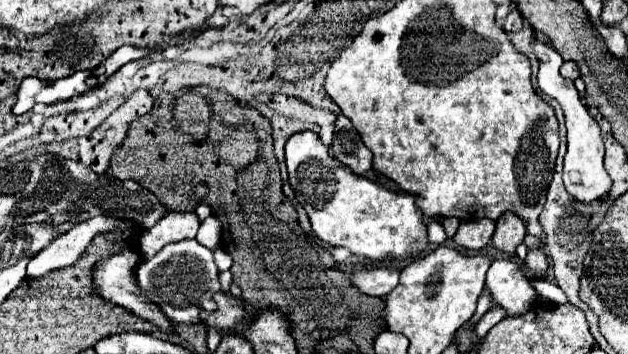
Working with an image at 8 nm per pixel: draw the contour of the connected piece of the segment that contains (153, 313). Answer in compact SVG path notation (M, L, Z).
M123 250L121 254L115 254L107 260L103 260L97 268L95 268L95 274L93 274L93 282L95 282L95 288L97 288L97 294L117 306L123 306L127 310L131 310L135 316L147 320L147 322L153 322L153 326L157 328L167 328L167 336L173 336L173 326L171 322L165 318L165 314L161 310L157 310L157 306L153 302L149 302L145 298L145 294L141 292L139 284L135 282L135 268L137 268L137 262L139 262L139 256L133 254L131 250Z

